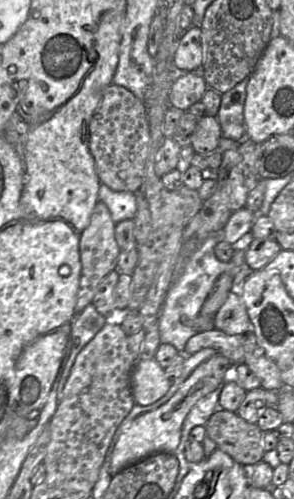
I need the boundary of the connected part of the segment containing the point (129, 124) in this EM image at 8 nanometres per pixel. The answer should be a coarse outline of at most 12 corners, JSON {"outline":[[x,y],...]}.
{"outline":[[111,83],[89,122],[100,183],[137,193],[146,107]]}

